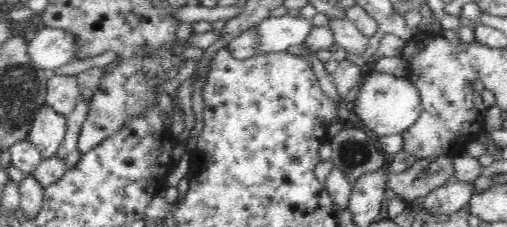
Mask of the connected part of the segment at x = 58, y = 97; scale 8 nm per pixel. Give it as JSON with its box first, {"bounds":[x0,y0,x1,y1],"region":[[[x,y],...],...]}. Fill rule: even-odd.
{"bounds":[45,75,79,117],"region":[[[52,75],[47,80],[45,104],[67,117],[74,110],[78,94],[79,84],[75,76]]]}

